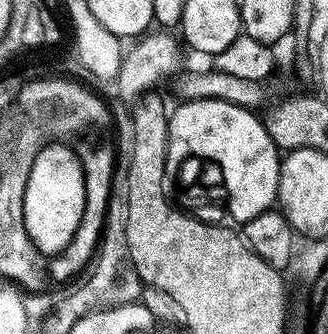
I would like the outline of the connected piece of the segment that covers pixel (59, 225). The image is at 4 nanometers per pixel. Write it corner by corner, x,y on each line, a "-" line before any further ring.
69,143
49,144
36,162
32,162
32,174
28,174
28,186
24,190
24,226
31,236
34,232
66,232
66,220
81,220
78,204
86,204
86,175
82,169
82,157
69,148

